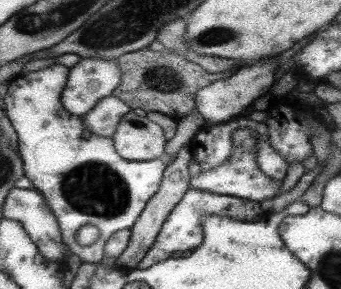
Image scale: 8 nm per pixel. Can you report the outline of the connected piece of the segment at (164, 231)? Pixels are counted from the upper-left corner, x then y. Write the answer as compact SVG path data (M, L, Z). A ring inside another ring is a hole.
M188 189L181 200L173 206L171 213L162 223L159 233L155 237L155 242L145 253L145 257L141 257L141 261L137 261L135 267L137 269L147 269L153 263L163 261L167 257L171 257L173 251L187 251L197 248L203 242L203 232L201 229L201 219L205 215L221 215L221 217L229 217L235 221L254 222L265 219L265 212L259 208L256 201L242 200L227 195L209 193L207 191L199 191L199 189Z

